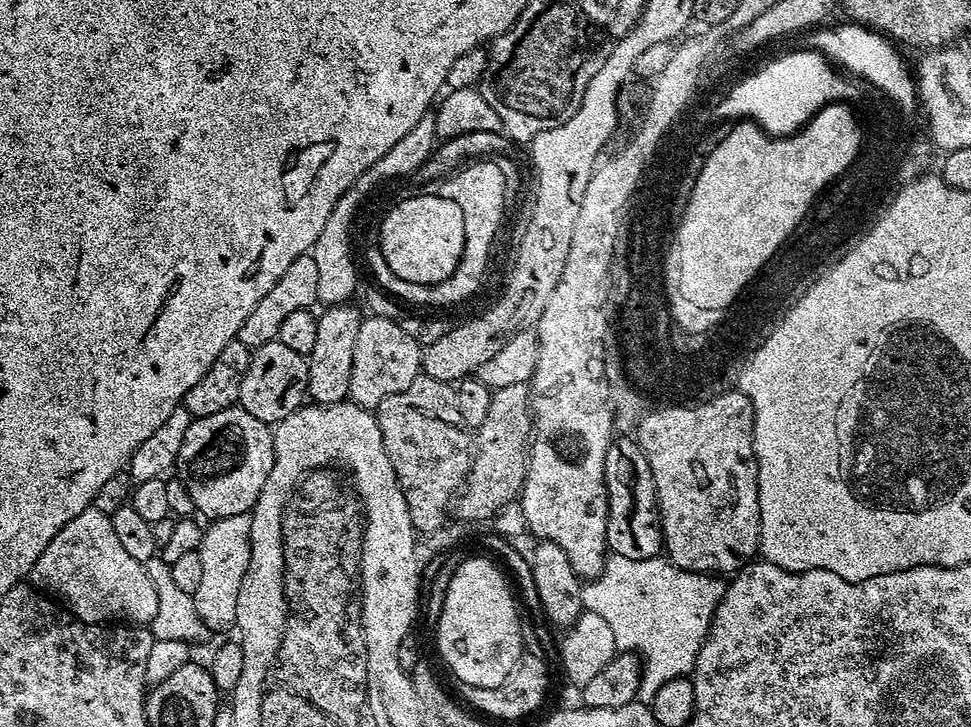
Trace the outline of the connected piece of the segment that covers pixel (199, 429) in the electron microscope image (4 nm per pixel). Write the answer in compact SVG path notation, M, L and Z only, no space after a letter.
M239 406L193 419L182 441L175 471L186 486L190 498L194 498L194 506L201 517L208 516L209 521L214 521L225 520L243 512L251 513L262 494L262 486L266 486L266 478L270 478L270 466L274 466L273 435L273 429L269 425Z

